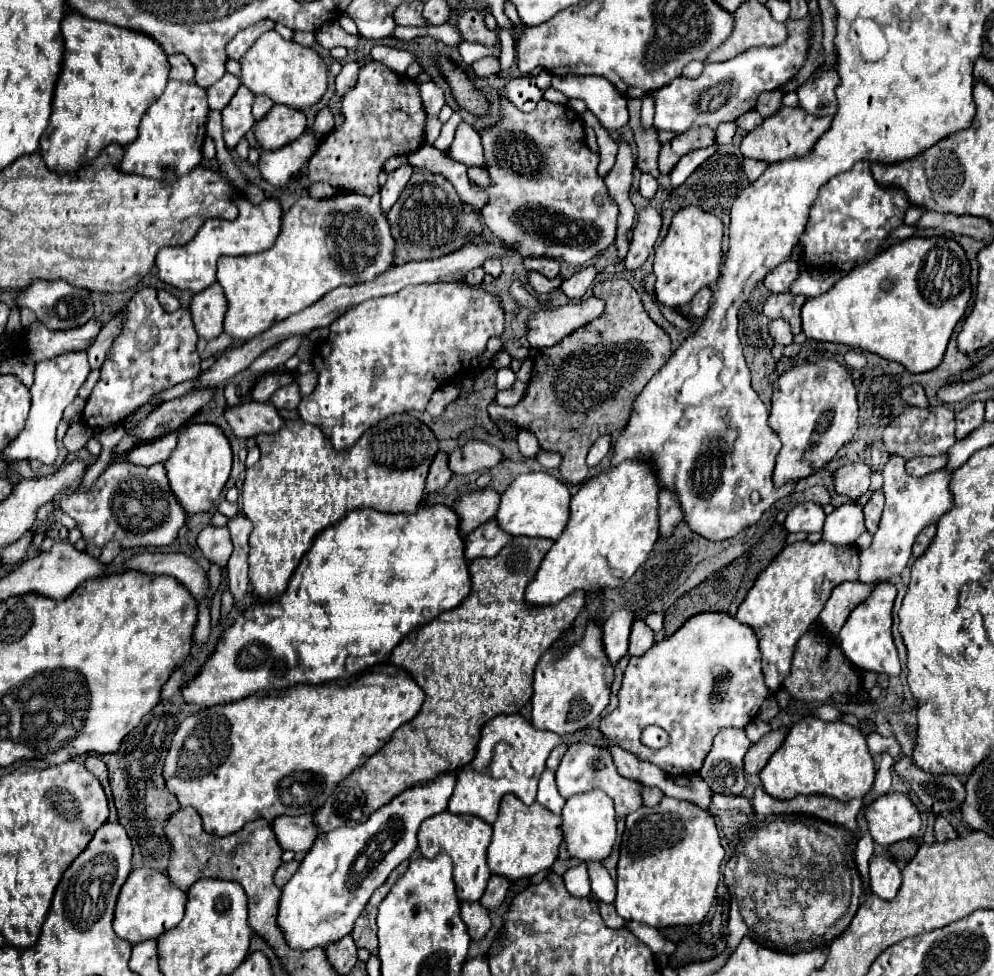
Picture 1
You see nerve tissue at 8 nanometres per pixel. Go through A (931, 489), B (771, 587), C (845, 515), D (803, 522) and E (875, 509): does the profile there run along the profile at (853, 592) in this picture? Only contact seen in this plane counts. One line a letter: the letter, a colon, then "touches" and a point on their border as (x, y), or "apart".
A: touches (864, 582)
B: touches (830, 596)
C: apart
D: apart
E: apart

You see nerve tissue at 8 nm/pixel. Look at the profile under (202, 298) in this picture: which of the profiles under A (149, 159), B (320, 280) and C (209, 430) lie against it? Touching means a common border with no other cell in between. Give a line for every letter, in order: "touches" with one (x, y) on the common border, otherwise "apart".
A: apart
B: touches (227, 303)
C: apart

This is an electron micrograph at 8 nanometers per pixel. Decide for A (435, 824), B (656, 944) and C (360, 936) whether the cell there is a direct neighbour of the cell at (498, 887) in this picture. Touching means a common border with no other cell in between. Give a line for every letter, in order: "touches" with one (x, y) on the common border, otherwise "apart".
A: touches (486, 888)
B: apart
C: apart

